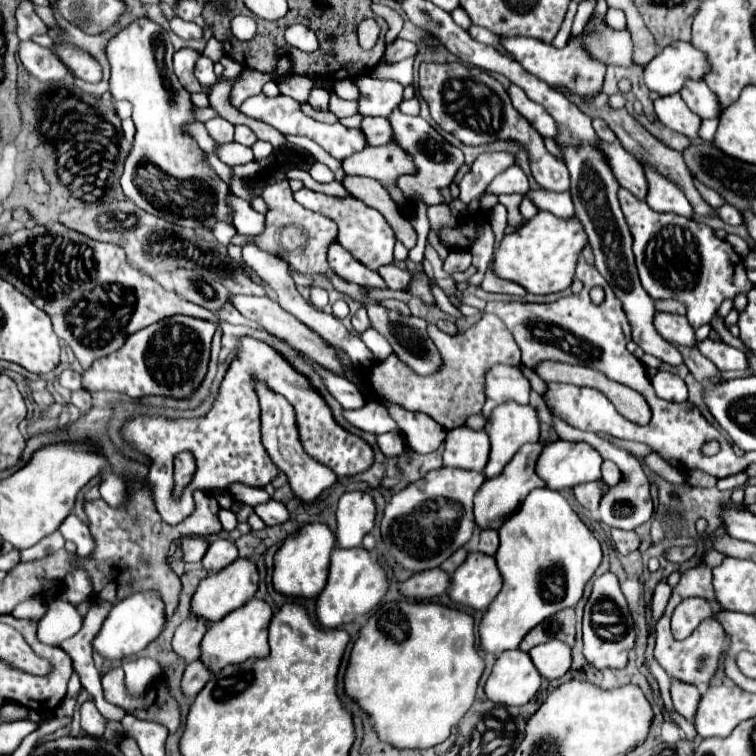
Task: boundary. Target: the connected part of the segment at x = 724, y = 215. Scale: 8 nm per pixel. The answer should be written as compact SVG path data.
M723 204L719 208L715 208L715 214L719 216L719 220L723 220L725 224L733 224L733 226L739 226L743 224L743 216L737 208L731 208L731 204Z

